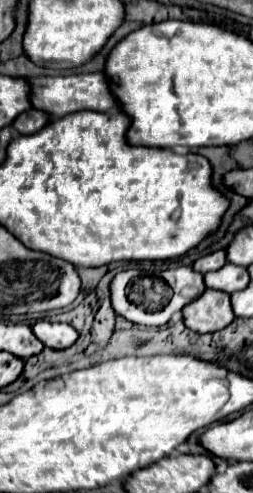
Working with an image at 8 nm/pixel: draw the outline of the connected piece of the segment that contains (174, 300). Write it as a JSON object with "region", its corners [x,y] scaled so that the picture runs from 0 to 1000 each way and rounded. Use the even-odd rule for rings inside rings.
{"region":[[[755,542],[636,550],[621,562],[565,558],[549,546],[494,546],[462,554],[431,578],[447,631],[518,655],[597,659],[597,663],[652,659],[692,631],[715,631],[747,611],[787,602],[802,590],[810,590],[802,558],[763,550]]]}

